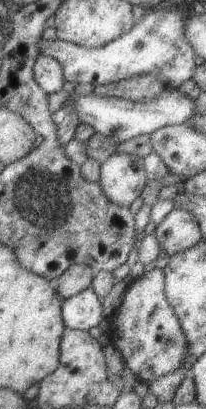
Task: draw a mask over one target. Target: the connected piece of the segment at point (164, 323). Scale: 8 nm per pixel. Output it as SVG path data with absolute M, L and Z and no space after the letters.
M155 268L141 278L131 280L118 308L111 344L123 355L125 365L139 381L153 383L159 377L177 371L187 361L187 339L179 317L169 305L162 269Z

